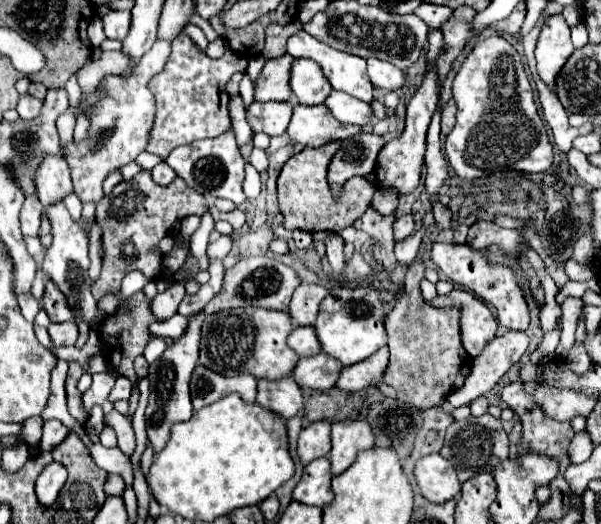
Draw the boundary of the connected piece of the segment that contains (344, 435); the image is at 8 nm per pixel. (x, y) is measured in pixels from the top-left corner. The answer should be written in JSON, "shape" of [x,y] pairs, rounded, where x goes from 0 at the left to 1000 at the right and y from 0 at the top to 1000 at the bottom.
{"shape":[[[572,800],[552,807],[552,906],[566,906],[576,899],[599,857],[622,853],[622,826],[612,803],[606,800]]]}

